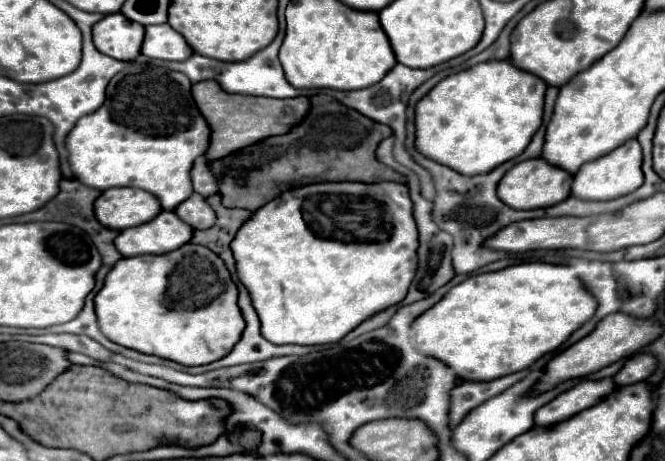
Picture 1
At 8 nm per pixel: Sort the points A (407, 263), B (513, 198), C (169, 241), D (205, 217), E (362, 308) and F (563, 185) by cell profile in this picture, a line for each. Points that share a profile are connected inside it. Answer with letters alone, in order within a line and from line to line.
A E
B F
C
D

